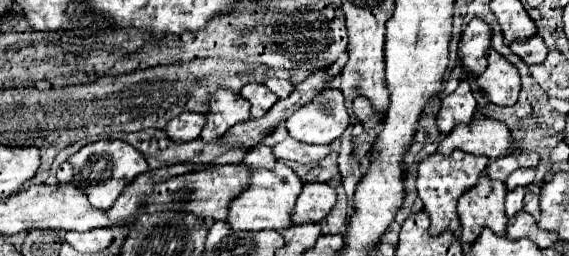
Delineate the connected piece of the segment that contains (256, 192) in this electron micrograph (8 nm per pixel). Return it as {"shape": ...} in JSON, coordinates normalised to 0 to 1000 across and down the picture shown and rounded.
{"shape":[[[497,633],[483,641],[483,664],[445,664],[434,742],[427,742],[402,805],[402,883],[409,898],[501,898],[515,883],[515,805],[533,742],[529,695]]]}

